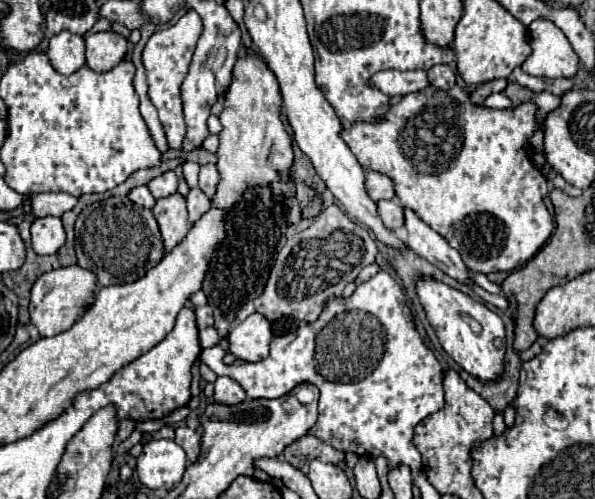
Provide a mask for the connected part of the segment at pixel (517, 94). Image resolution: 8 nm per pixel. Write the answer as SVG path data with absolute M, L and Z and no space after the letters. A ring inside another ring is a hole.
M510 82L510 84L506 86L504 94L506 94L506 96L512 100L512 104L514 104L514 106L524 104L524 102L532 100L532 96L534 96L534 94L532 94L528 88L522 88L518 82Z

